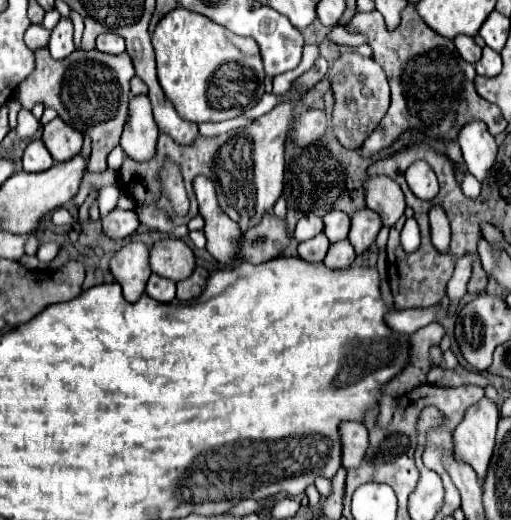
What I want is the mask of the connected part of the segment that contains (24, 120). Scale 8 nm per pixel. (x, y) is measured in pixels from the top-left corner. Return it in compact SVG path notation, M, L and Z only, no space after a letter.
M21 108L21 110L19 110L17 134L19 134L21 138L25 138L25 136L33 136L37 128L39 128L39 120L37 120L37 118L31 114L31 110L25 110L25 108Z

